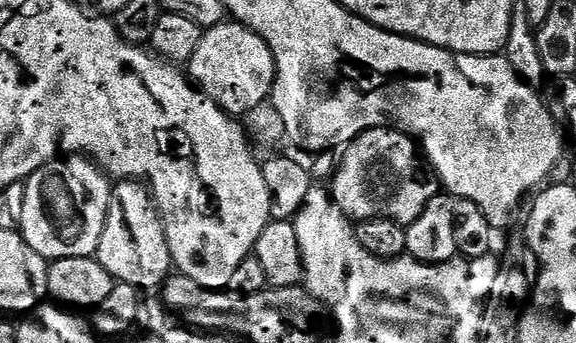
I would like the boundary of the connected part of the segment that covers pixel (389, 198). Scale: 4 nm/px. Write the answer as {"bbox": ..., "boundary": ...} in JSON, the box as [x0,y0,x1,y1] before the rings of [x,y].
{"bbox":[332,127,440,225],"boundary":[[[389,127],[363,131],[346,144],[341,155],[342,160],[334,171],[332,198],[351,221],[391,219],[409,225],[420,217],[428,201],[439,194],[440,184],[424,162],[415,140],[400,131]]]}

